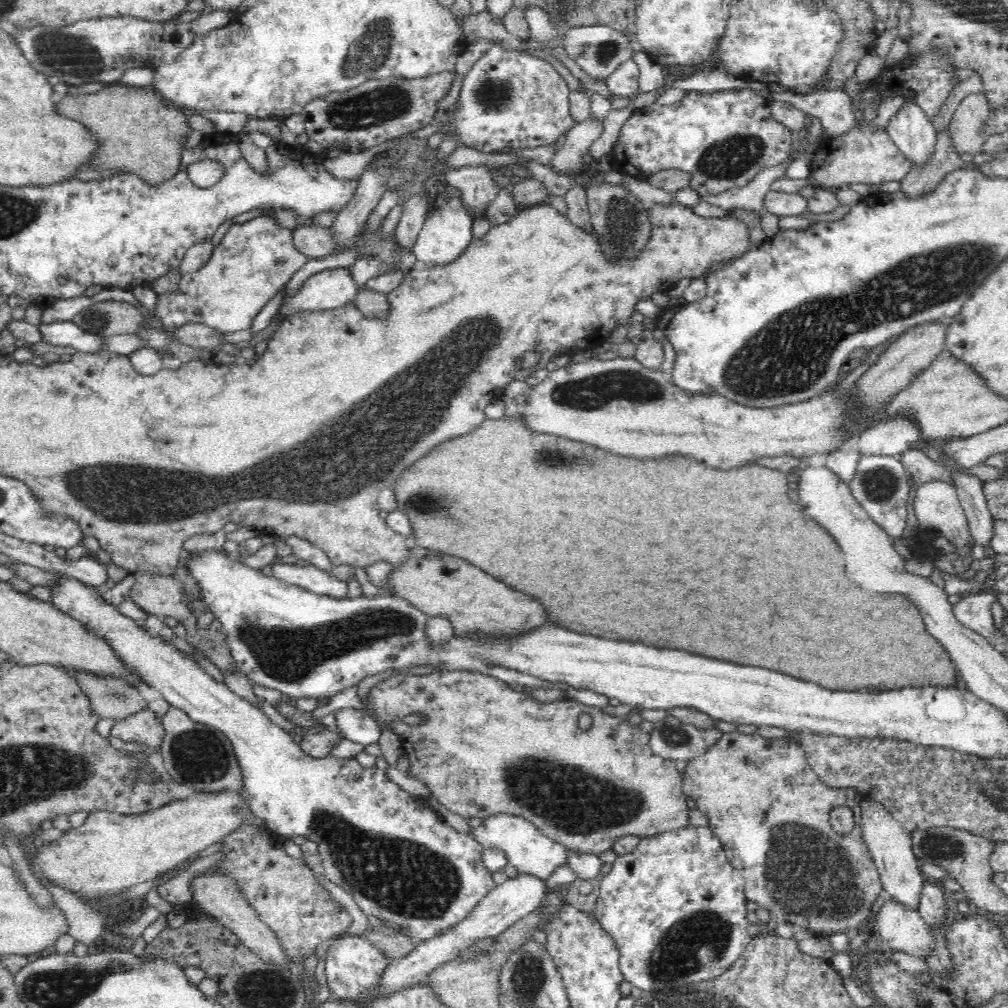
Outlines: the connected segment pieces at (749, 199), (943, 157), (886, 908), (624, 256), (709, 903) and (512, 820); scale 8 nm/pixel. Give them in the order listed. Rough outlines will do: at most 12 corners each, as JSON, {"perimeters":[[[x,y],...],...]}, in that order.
{"perimeters":[[[786,163],[766,168],[748,186],[704,196],[710,206],[764,210]],[[949,131],[937,133],[934,156],[898,180],[906,198],[934,192],[946,174],[968,167]],[[880,895],[880,950],[926,956],[933,936],[919,911]],[[625,185],[587,191],[592,233],[610,264],[636,261],[651,204]],[[709,826],[641,837],[594,917],[623,980],[716,980],[753,939]],[[486,816],[472,836],[516,873],[545,881],[567,849],[522,816]]]}

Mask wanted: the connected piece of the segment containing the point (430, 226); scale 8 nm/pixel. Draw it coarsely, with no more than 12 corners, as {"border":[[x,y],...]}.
{"border":[[460,204],[432,210],[414,244],[429,268],[458,261],[473,221]]}

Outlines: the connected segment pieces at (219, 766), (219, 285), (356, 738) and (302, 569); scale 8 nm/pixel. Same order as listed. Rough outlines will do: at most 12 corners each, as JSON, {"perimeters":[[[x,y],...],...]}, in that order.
{"perimeters":[[[170,707],[161,720],[162,755],[175,782],[195,791],[244,780],[220,730]],[[274,215],[232,224],[159,296],[187,323],[249,330],[308,260]],[[362,709],[332,712],[343,739],[368,746],[380,725]],[[278,564],[276,579],[343,599],[347,583],[314,565]]]}

